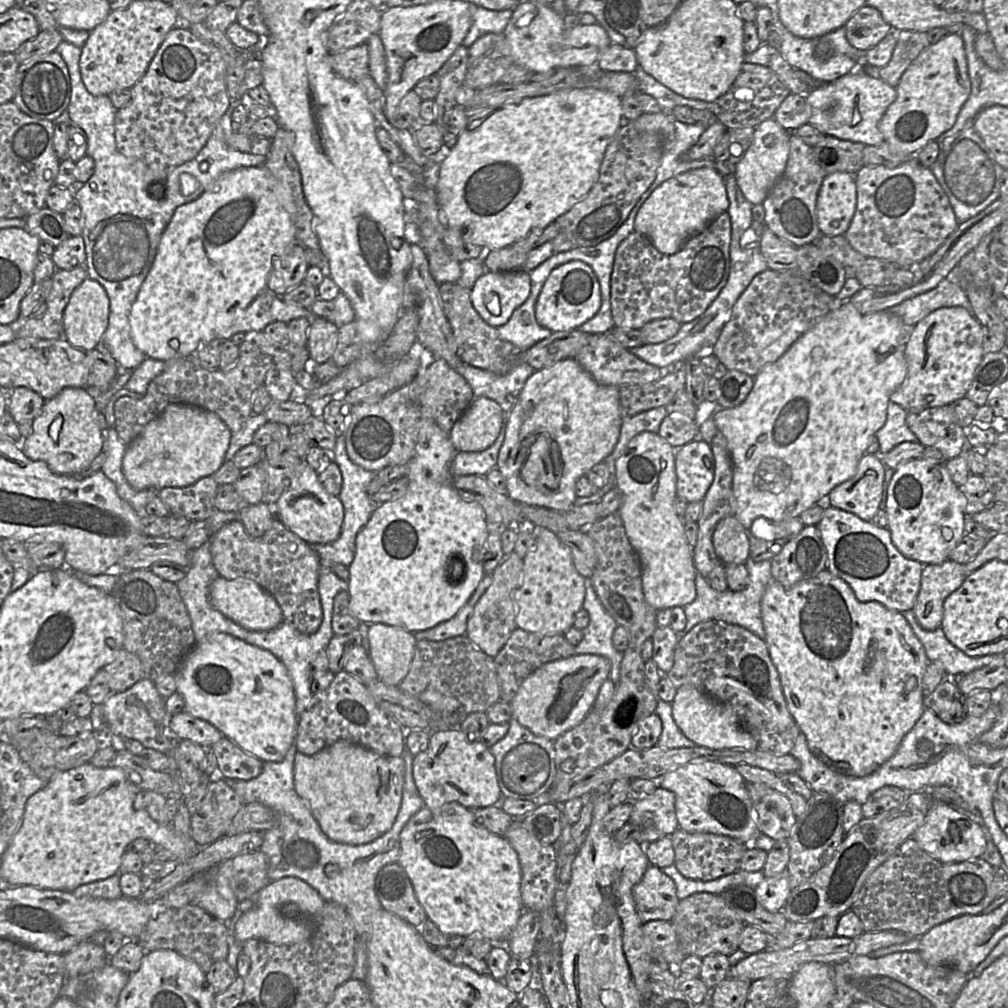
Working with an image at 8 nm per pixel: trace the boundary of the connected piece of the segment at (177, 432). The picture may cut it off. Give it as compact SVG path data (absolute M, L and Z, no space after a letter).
M171 403L126 447L122 471L138 491L186 487L214 474L225 461L232 432L214 412L186 403Z

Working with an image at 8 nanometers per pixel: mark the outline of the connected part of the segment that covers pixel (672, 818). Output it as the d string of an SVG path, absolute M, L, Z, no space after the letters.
M662 787L633 803L629 822L637 825L643 835L644 847L678 829L675 795Z

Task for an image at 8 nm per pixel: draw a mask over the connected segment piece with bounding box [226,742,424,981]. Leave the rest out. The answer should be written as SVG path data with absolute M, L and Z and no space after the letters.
M295 742L293 743L293 745L291 746L291 748L289 749L289 751L287 752L285 758L281 761L281 762L264 762L263 764L263 771L262 773L249 781L244 781L244 780L226 780L229 785L231 786L231 788L237 793L237 795L240 797L243 805L247 805L249 803L253 803L253 802L259 802L262 803L270 808L272 808L273 810L276 811L276 813L278 814L278 824L276 827L267 830L263 833L263 843L260 847L259 850L261 850L267 857L268 860L268 878L269 881L276 881L278 879L281 879L283 877L297 877L303 881L305 881L306 883L308 883L311 887L313 887L316 891L318 891L318 893L321 895L321 897L323 897L323 899L325 901L331 901L331 902L336 902L341 904L347 911L347 913L350 915L350 917L353 920L354 923L354 927L356 930L356 941L355 941L355 966L354 966L354 970L351 976L351 979L357 979L357 980L362 980L362 981L366 981L366 977L368 974L368 945L369 945L369 941L370 941L370 937L371 937L371 933L372 933L372 928L373 928L373 921L374 921L374 915L377 914L378 912L380 912L383 908L382 905L378 899L378 896L376 894L375 891L375 881L376 881L376 877L379 873L379 871L388 864L392 864L392 863L397 863L399 861L400 858L400 853L401 853L401 845L400 845L400 834L402 829L404 828L404 826L407 824L407 822L410 820L410 818L412 816L414 816L419 810L421 810L424 807L424 800L422 799L421 795L419 793L411 793L410 791L405 789L405 779L404 779L404 790L403 790L403 794L402 794L402 802L401 802L401 806L398 812L398 815L396 817L396 820L392 826L392 828L385 833L384 835L382 835L381 837L377 838L376 840L367 843L367 844L362 844L362 845L349 845L349 844L343 844L343 843L338 843L338 842L334 842L332 840L330 840L322 831L322 829L320 828L318 822L316 821L316 819L314 818L314 816L312 815L308 805L306 804L306 802L297 794L295 788L294 788L294 762L295 762L295 756L297 753L297 749L296 749L296 744Z

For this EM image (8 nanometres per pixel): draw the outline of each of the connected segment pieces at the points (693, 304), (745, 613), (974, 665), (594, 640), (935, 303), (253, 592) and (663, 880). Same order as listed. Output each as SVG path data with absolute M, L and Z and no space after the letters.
M727 211L672 255L659 252L648 238L631 232L619 244L614 256L610 285L615 327L640 329L647 322L660 318L673 318L682 324L700 316L727 283L730 243L731 219Z
M749 556L744 565L746 565L749 574L749 584L741 591L733 591L729 588L725 591L714 590L705 577L696 574L696 598L693 602L683 607L687 622L684 630L676 633L678 640L700 622L707 620L722 620L729 624L741 626L765 641L766 633L762 622L761 601L772 577L770 569L771 560L754 561Z
M914 610L902 612L910 624L913 632L925 648L927 658L930 662L941 662L947 675L966 675L975 670L990 665L1002 654L986 655L973 658L956 648L945 636L943 630L928 631L918 623Z
M584 577L584 583L586 592L583 608L588 612L590 621L589 625L581 630L583 638L575 646L575 654L595 654L608 658L611 662L609 679L617 685L623 653L614 648L612 636L618 624L598 598L591 577Z
M942 280L934 289L889 308L903 323L914 327L933 311L945 307L963 307L974 314L963 289L949 280Z
M217 577L210 586L210 600L215 609L243 628L252 631L268 631L284 622L283 613L275 598L252 580L234 580Z
M649 865L632 894L643 924L652 920L671 921L680 901L675 882L655 865Z

